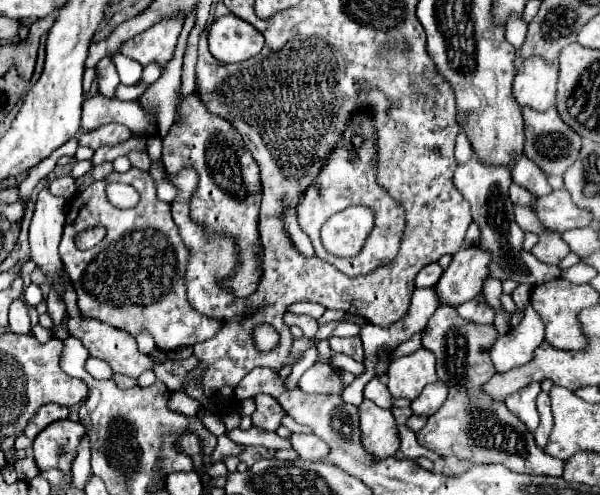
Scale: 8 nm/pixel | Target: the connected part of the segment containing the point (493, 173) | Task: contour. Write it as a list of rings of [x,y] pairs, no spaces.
[[[473,154],[471,160],[457,166],[453,180],[455,180],[455,186],[461,190],[461,194],[465,194],[465,200],[471,204],[473,222],[481,226],[479,246],[485,246],[493,254],[493,266],[489,266],[489,276],[499,280],[505,280],[509,276],[509,278],[515,278],[515,282],[519,284],[527,282],[531,286],[557,280],[561,276],[561,270],[557,266],[539,262],[531,252],[521,250],[523,230],[515,224],[515,218],[513,218],[513,204],[509,198],[511,174],[505,166],[489,166],[477,154]]]

